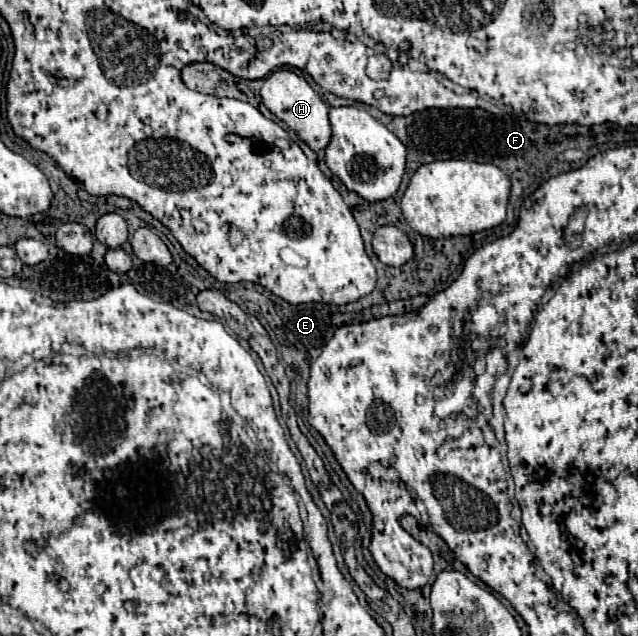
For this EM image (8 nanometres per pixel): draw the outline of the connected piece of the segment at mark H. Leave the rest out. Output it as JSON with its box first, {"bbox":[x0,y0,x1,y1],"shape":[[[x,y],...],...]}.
{"bbox":[261,69,331,153],"shape":[[[279,69],[265,79],[261,87],[261,97],[265,107],[271,113],[275,113],[291,131],[295,131],[315,153],[323,151],[329,145],[331,141],[331,125],[327,117],[329,107],[323,103],[323,99],[311,89],[311,85],[303,77],[295,75],[289,69]]]}

